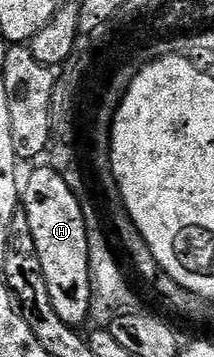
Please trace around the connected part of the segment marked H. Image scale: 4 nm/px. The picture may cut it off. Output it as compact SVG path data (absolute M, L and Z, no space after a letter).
M42 165L42 167L39 167L36 169L35 172L32 173L31 176L26 176L25 182L22 184L21 187L21 207L22 210L27 212L27 216L29 217L29 229L33 229L33 242L37 245L37 257L41 261L41 270L45 272L45 286L49 288L49 297L53 300L53 309L57 309L57 314L61 316L61 321L65 321L69 326L74 327L76 329L82 328L82 323L85 324L90 320L91 318L91 278L89 277L89 241L87 240L87 226L85 225L85 217L81 213L81 205L77 201L77 197L73 193L73 189L69 189L69 185L65 181L65 177L63 176L62 170L55 170L54 167L50 167L48 165Z

